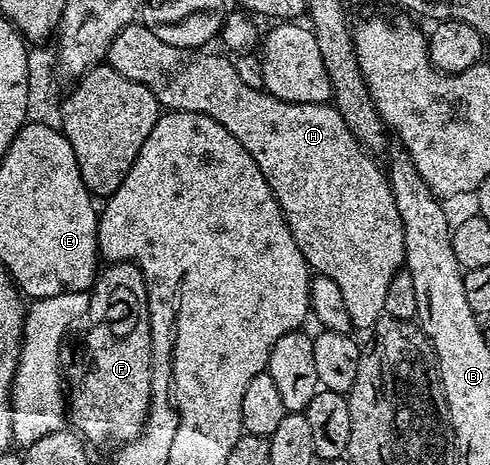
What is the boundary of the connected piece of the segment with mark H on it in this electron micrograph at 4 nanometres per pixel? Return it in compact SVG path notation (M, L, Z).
M134 22L115 34L109 47L107 62L112 68L119 70L123 78L131 78L131 82L147 86L151 94L155 94L162 109L208 114L215 118L215 122L219 122L219 126L235 134L243 150L247 150L247 154L255 158L255 166L259 166L263 178L267 178L267 186L271 186L283 210L295 238L295 246L299 246L310 269L331 278L331 282L339 286L339 294L343 294L343 303L347 305L347 314L354 329L372 329L385 315L387 286L391 286L391 278L402 271L405 262L403 222L391 194L386 169L382 165L380 168L377 165L380 163L362 148L332 103L283 102L267 91L239 82L233 60L230 57L216 56L209 51L171 46L157 38L147 25Z

